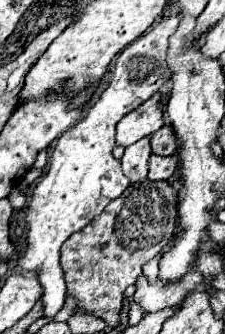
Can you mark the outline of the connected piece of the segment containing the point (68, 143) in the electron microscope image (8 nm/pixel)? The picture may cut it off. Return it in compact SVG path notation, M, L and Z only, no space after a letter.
M180 16L164 18L156 28L150 28L122 50L116 60L110 86L102 92L98 102L86 110L86 116L56 140L50 164L38 178L38 184L26 206L28 238L26 250L18 258L16 272L36 272L44 290L40 298L44 306L44 318L56 316L62 310L66 298L64 272L60 266L60 246L72 232L82 230L94 216L102 214L102 208L106 208L110 200L116 200L130 184L120 168L120 160L112 156L112 148L116 146L116 124L124 114L132 112L144 100L154 96L170 78L170 70L166 66L168 38L178 28L178 22Z

